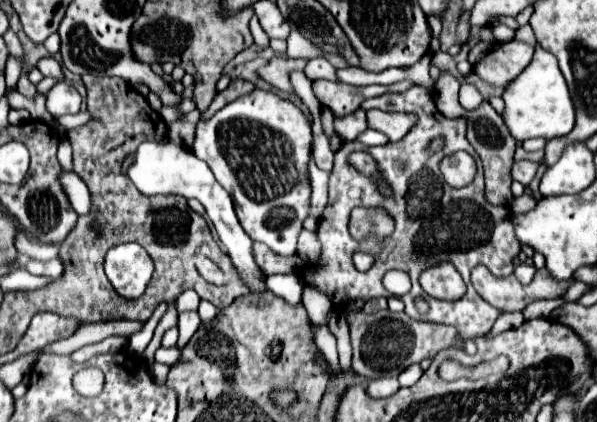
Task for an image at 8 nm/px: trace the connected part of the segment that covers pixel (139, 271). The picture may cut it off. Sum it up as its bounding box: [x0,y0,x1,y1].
[106,243,154,299]

